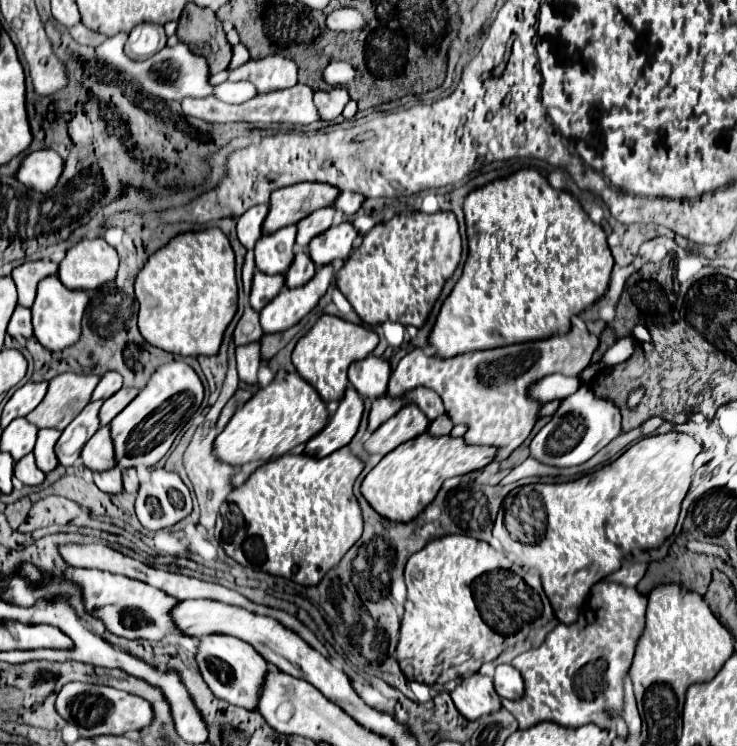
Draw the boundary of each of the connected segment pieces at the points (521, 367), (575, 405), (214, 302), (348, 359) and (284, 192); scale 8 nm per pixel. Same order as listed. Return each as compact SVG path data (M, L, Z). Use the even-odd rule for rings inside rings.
M578 315L571 318L568 334L556 334L546 340L474 350L454 358L438 358L436 354L426 354L422 348L414 348L398 362L396 370L392 372L388 394L392 398L400 398L418 386L434 390L442 398L452 424L468 426L462 438L472 446L494 446L498 450L494 462L502 462L528 438L532 426L538 420L538 410L542 406L520 406L522 400L526 400L528 388L544 376L556 372L578 376L590 364L596 348L598 338L589 332L586 323Z
M582 384L572 396L562 400L552 420L534 436L534 440L530 442L530 454L532 458L548 466L578 466L590 460L606 444L610 444L610 440L616 438L620 432L620 410L612 402L596 398L590 386Z
M220 228L178 234L162 250L154 252L136 278L136 298L140 304L138 328L142 338L146 338L152 346L178 356L214 356L220 350L224 332L238 308L234 266L232 246Z
M324 314L310 328L310 332L298 340L298 344L292 352L292 362L294 362L296 370L300 372L300 376L310 386L316 388L320 398L324 402L332 402L332 400L340 400L344 396L344 390L348 386L348 378L346 378L348 366L356 360L364 360L376 348L376 344L378 344L376 332L366 330L360 324L352 324L342 318Z
M298 182L294 186L276 190L270 196L270 212L264 222L264 234L298 224L314 210L332 206L338 194L340 190L326 182Z

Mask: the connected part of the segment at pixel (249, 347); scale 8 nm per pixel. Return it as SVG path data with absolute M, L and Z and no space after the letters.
M248 342L246 346L236 346L236 362L238 376L248 384L258 382L258 366L260 366L260 346L258 342Z

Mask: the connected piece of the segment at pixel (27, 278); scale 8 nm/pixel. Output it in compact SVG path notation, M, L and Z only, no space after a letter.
M48 260L26 262L18 268L14 268L10 276L18 288L18 306L30 308L34 302L34 296L36 296L38 282L44 280L46 276L56 276L56 274L58 274L58 266Z

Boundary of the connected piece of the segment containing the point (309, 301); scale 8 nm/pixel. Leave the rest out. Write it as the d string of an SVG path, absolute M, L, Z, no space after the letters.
M318 266L314 278L300 288L284 286L276 298L262 308L260 324L264 334L282 332L300 322L324 296L332 280L332 266Z

